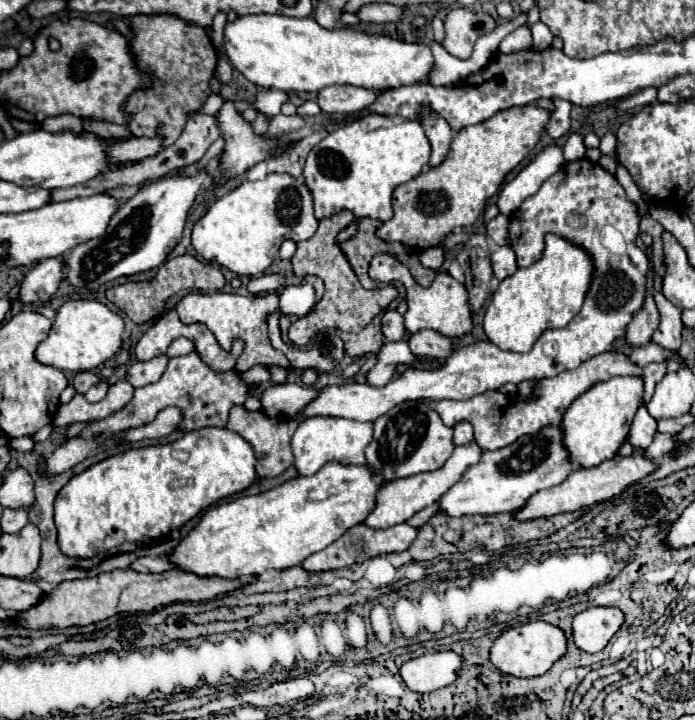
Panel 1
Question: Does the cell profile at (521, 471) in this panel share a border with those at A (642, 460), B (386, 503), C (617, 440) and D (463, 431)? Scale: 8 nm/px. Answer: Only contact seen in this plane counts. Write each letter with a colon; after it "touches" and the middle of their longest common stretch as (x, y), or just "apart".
A: touches (544, 489)
B: touches (462, 475)
C: touches (567, 447)
D: apart

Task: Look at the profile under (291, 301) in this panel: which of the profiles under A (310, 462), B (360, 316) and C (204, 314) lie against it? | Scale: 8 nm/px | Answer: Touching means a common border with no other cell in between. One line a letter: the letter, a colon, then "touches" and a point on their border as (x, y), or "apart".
A: apart
B: touches (308, 311)
C: touches (279, 300)

